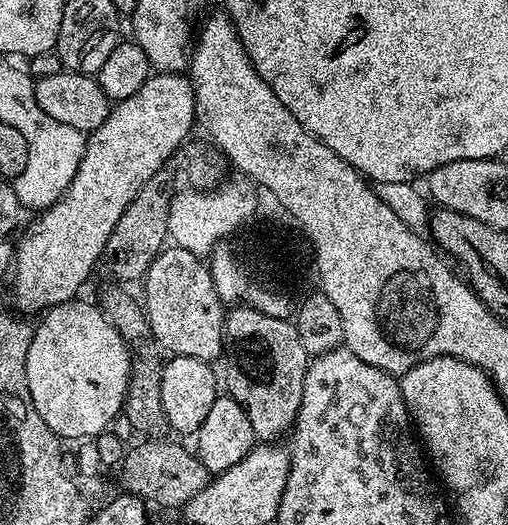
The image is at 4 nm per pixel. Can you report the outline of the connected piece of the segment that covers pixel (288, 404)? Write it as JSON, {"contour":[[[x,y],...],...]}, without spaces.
{"contour":[[[236,305],[227,312],[224,321],[224,353],[222,356],[222,364],[224,363],[224,375],[222,371],[222,379],[228,382],[227,394],[234,401],[238,401],[238,405],[242,405],[242,409],[246,413],[246,417],[250,417],[250,425],[254,429],[257,440],[260,443],[274,443],[284,438],[293,430],[296,414],[298,409],[302,405],[302,385],[306,381],[306,373],[308,372],[308,364],[310,362],[310,356],[306,353],[306,349],[302,349],[302,340],[298,337],[298,329],[295,322],[288,319],[279,319],[278,317],[270,317],[266,313],[257,311],[255,307],[251,305]]]}

